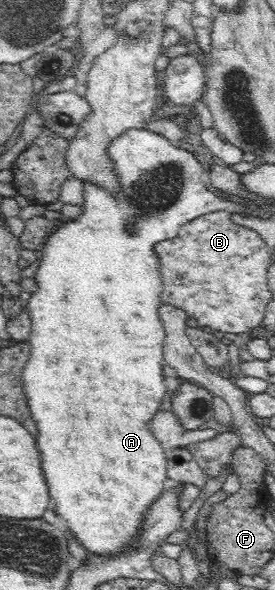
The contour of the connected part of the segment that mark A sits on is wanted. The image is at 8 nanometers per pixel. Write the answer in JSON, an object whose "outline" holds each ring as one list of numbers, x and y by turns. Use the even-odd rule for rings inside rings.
{"outline":[[142,128,128,129,120,137,113,139,107,150,115,163,121,191,116,193,116,198,112,198,107,193,103,193,101,189,97,189,97,187,87,186,84,203,80,206,82,209,81,214,74,219,64,220,63,225,58,225,58,228,44,242,44,255,42,255,40,267,38,267,34,277,38,284,38,291,32,294,30,301,26,303,26,309,29,311,29,319,31,320,31,331,26,340,30,346,30,355,24,369,22,369,24,394,27,405,32,411,31,416,36,422,36,431,40,433,36,445,38,445,38,451,40,451,42,473,46,477,44,482,48,483,48,493,50,493,54,505,56,505,54,511,58,511,56,515,60,515,62,519,68,521,68,529,78,539,78,544,84,545,84,549,88,552,96,553,94,557,117,557,119,553,133,550,137,545,140,545,139,531,143,526,148,508,160,497,160,493,164,491,170,480,167,476,167,455,164,448,148,429,148,421,160,409,168,391,163,382,162,372,164,365,162,361,162,343,164,343,165,332,160,317,158,317,158,305,160,305,161,294,163,293,163,279,158,273,159,261,157,257,154,257,152,245,162,241,162,239,176,237,180,225,184,225,186,221,206,213,212,213,213,211,227,211,231,214,239,213,242,215,253,213,247,205,227,201,226,198,220,198,210,192,207,185,202,182,202,173,205,171,202,168,203,165,196,160,194,154,186,151,185,148,173,146,170,144,169,139,158,135,156,132]]}

